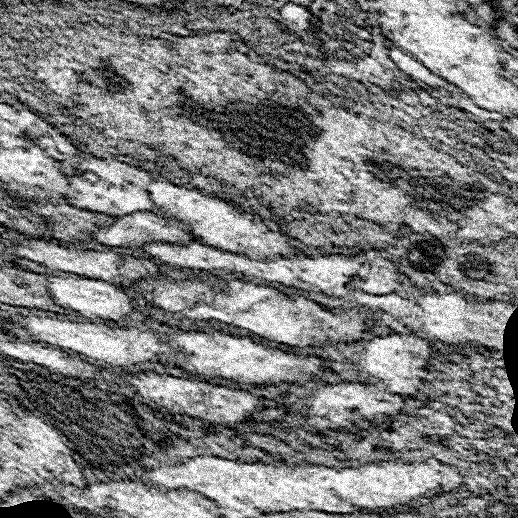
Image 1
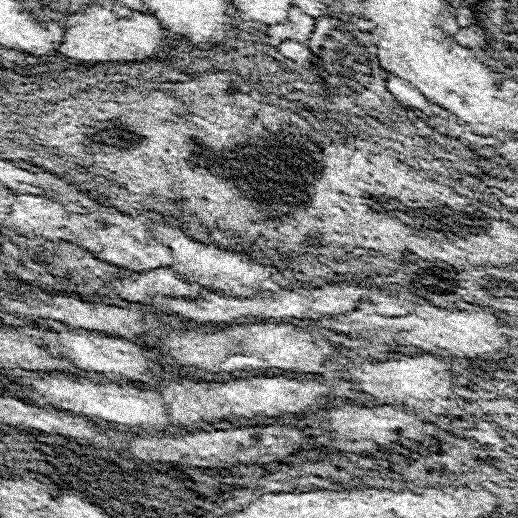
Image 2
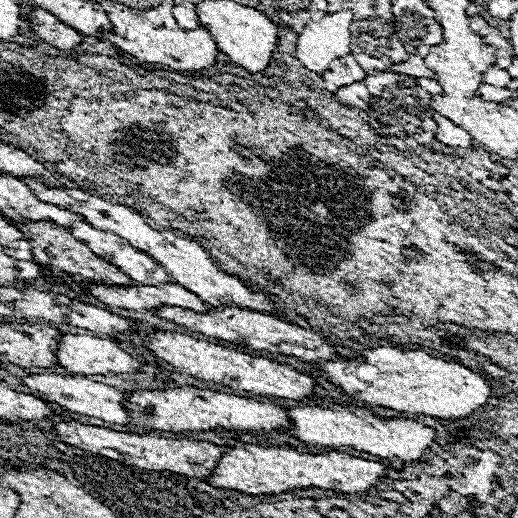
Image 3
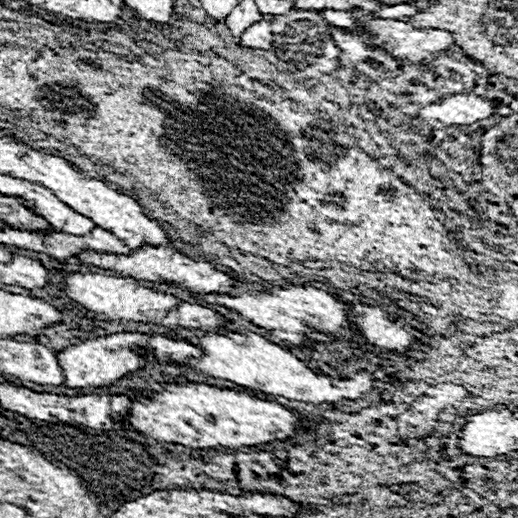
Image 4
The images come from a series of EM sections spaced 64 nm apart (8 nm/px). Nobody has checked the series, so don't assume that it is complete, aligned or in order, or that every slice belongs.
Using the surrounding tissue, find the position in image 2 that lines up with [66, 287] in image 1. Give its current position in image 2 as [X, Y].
[87, 346]

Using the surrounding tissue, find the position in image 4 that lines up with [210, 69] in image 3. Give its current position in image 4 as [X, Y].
[122, 25]

